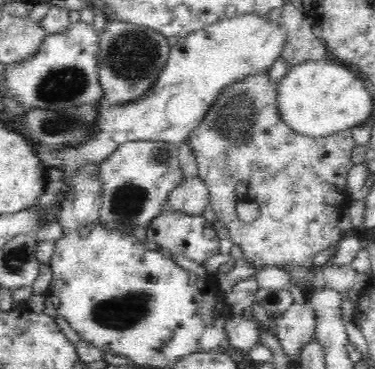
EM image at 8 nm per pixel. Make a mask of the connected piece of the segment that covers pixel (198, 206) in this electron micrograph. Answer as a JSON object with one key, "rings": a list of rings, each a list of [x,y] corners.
{"rings":[[[199,177],[183,180],[179,187],[169,191],[162,213],[175,211],[185,215],[201,216],[208,206],[209,192]]]}

